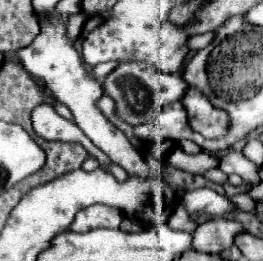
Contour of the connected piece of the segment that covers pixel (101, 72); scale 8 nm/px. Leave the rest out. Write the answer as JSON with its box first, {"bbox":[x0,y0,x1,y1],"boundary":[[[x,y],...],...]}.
{"bbox":[92,62,122,82],"boundary":[[[104,62],[104,64],[98,64],[98,66],[92,70],[92,76],[94,76],[98,82],[104,82],[104,78],[106,78],[112,70],[116,70],[120,64],[122,64],[122,62]]]}

